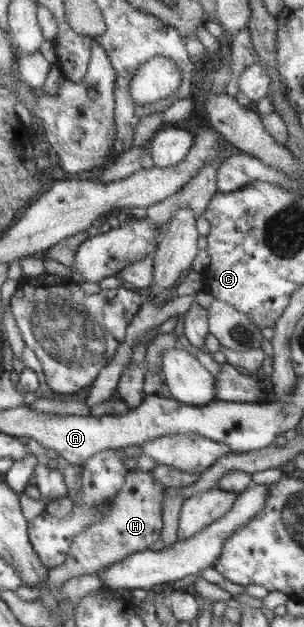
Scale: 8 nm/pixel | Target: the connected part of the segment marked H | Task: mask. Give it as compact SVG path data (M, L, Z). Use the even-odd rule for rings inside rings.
M129 470L122 489L112 498L108 513L96 524L72 538L69 556L63 564L49 569L44 588L56 590L75 576L102 571L130 554L151 549L164 529L164 484L149 471Z

